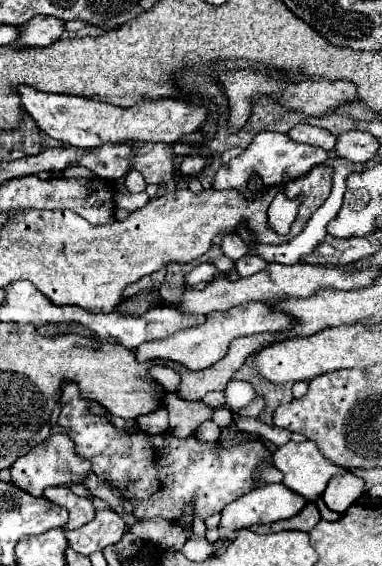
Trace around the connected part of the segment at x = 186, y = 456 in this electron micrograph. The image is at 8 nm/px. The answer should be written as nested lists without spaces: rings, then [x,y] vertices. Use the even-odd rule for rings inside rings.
[[[71,381],[61,383],[61,415],[59,415],[59,425],[67,429],[67,435],[75,443],[75,453],[93,465],[93,473],[101,479],[111,483],[111,487],[119,489],[119,493],[131,501],[133,505],[133,515],[135,519],[165,519],[165,521],[179,521],[185,513],[187,507],[191,507],[193,517],[207,519],[223,509],[223,505],[231,503],[233,499],[241,497],[243,493],[249,493],[261,483],[261,475],[257,473],[259,467],[273,465],[271,451],[263,447],[261,441],[241,441],[237,445],[225,445],[221,439],[217,441],[201,441],[195,435],[189,437],[177,437],[171,431],[159,433],[159,435],[149,435],[143,431],[119,431],[107,417],[95,415],[91,411],[91,405],[95,401],[83,399],[79,393],[79,387],[75,387]]]

